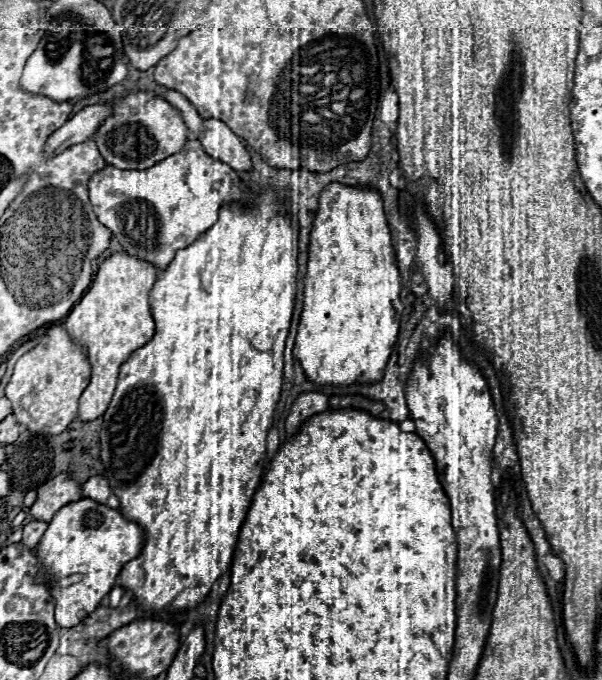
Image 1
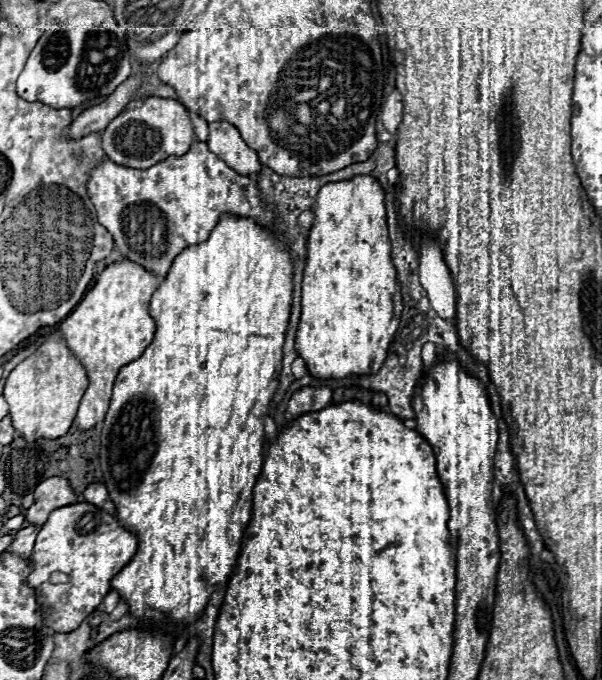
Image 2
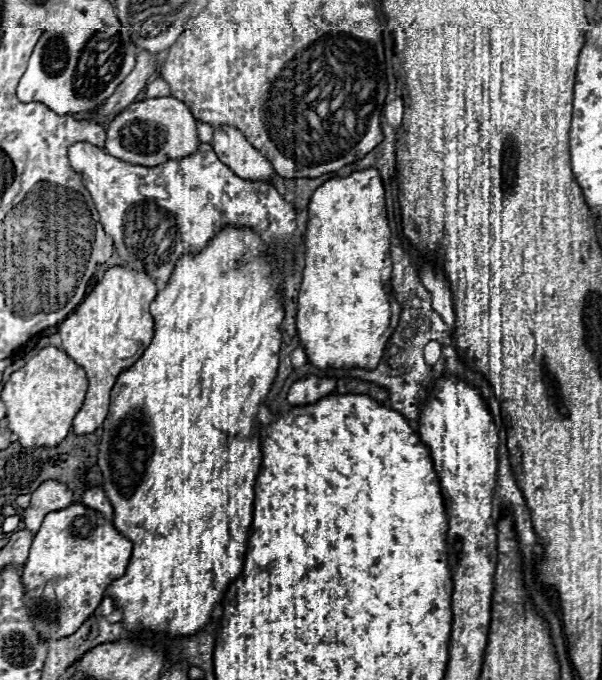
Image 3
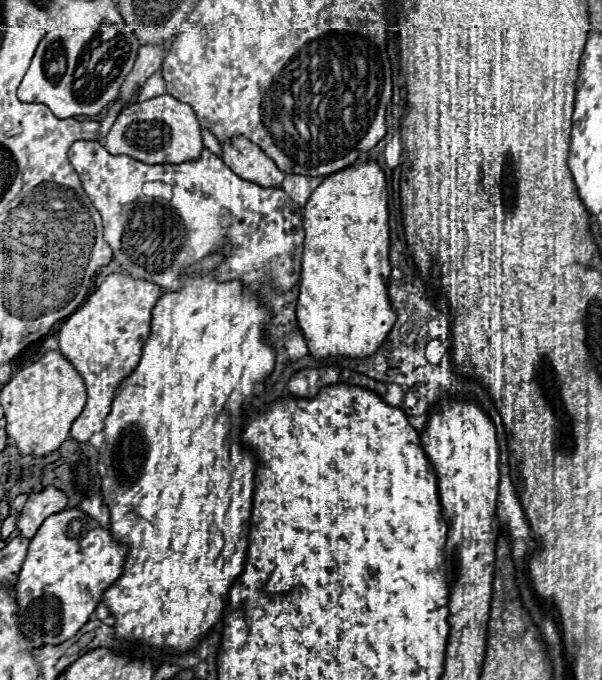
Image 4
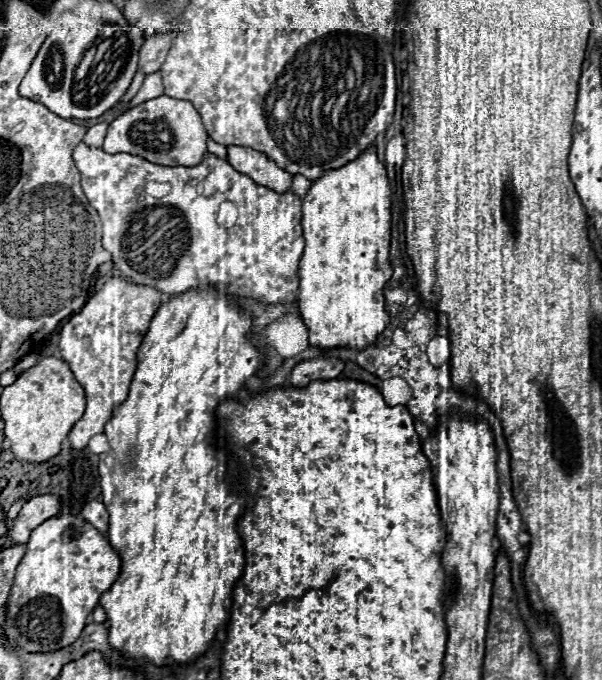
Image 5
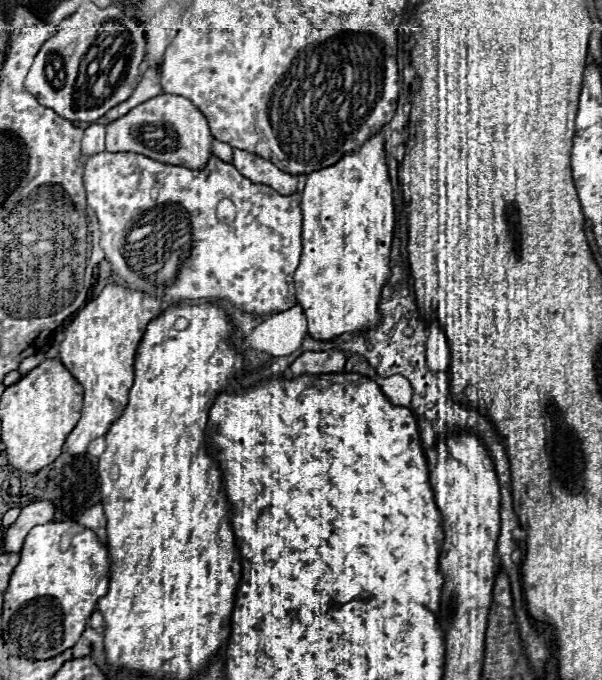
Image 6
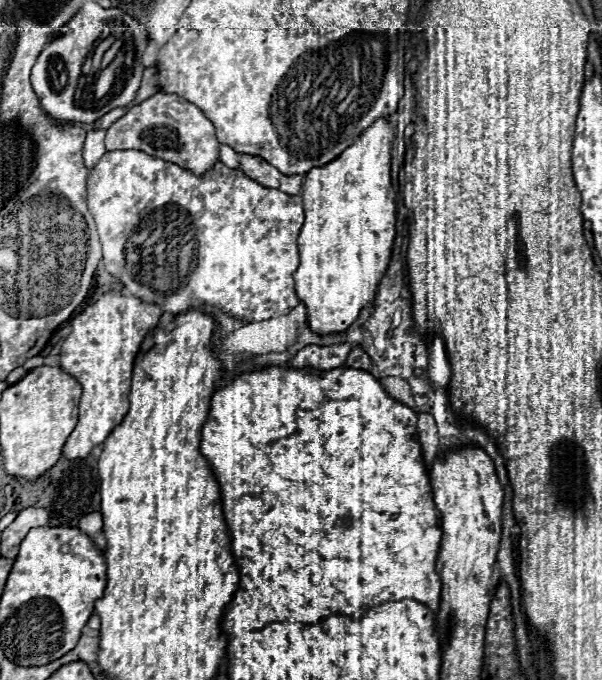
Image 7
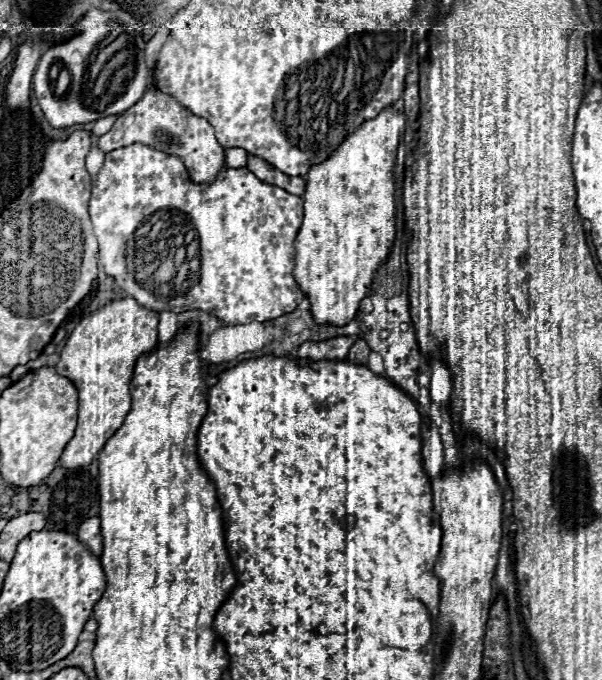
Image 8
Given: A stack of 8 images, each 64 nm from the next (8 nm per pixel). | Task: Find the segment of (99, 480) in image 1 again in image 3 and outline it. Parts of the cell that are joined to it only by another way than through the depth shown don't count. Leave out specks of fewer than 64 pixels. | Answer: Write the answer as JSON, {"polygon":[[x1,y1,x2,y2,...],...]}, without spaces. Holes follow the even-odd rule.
{"polygon":[[96,486,96,488,90,488,90,490,86,490,84,492,84,496,82,496,82,504,86,504,86,506,90,506,90,508,94,508,94,510,98,510,104,518,112,518,112,504,108,502,108,498,106,498,106,494,104,494,104,488,102,486]]}

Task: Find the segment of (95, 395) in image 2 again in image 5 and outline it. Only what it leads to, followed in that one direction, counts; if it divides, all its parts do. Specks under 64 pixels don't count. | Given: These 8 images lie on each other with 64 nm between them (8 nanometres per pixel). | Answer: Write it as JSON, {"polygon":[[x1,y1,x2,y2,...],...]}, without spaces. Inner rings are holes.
{"polygon":[[108,278,104,286,78,310,60,330,60,356,66,360,86,390,86,412,70,430,70,446,82,450,94,434,104,432,112,410,126,400,128,386,134,376,136,352,148,330,148,324,162,302,156,288,132,284,126,278]]}

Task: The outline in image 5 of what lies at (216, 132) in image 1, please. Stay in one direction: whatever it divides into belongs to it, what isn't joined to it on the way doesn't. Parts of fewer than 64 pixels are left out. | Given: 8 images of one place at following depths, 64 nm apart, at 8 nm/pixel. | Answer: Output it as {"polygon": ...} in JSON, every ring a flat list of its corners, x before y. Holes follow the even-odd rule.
{"polygon":[[228,146,226,160,236,172,252,178,256,184,276,192,288,192,292,174,278,168,276,162,262,152,248,146]]}

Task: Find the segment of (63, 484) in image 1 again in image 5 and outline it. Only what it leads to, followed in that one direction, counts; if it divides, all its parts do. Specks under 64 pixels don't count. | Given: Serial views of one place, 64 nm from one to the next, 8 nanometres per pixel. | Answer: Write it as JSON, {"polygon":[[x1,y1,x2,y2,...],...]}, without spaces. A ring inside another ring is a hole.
{"polygon":[[42,494,42,496,32,496,26,500,24,508,20,510,18,518,10,526,10,540,12,544,24,544,30,538,30,532,46,522,48,518,54,518,62,508,62,500,52,494]]}

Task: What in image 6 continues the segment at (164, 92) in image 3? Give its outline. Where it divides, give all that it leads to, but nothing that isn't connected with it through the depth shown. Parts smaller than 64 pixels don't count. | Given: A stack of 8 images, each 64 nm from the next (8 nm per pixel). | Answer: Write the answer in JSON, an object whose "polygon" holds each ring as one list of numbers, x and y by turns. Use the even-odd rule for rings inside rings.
{"polygon":[[146,70,144,78,142,78,140,86,134,90,134,94,132,94,126,102,122,102,122,104,114,106,114,108,106,114,106,118,108,118,110,122,112,122,112,120,118,120,120,116,124,116,124,114,126,114,126,112,130,112,132,108,140,106,142,102,146,102,146,100,150,100,150,98,158,96,160,92,162,92,162,86,160,86,158,70]]}

